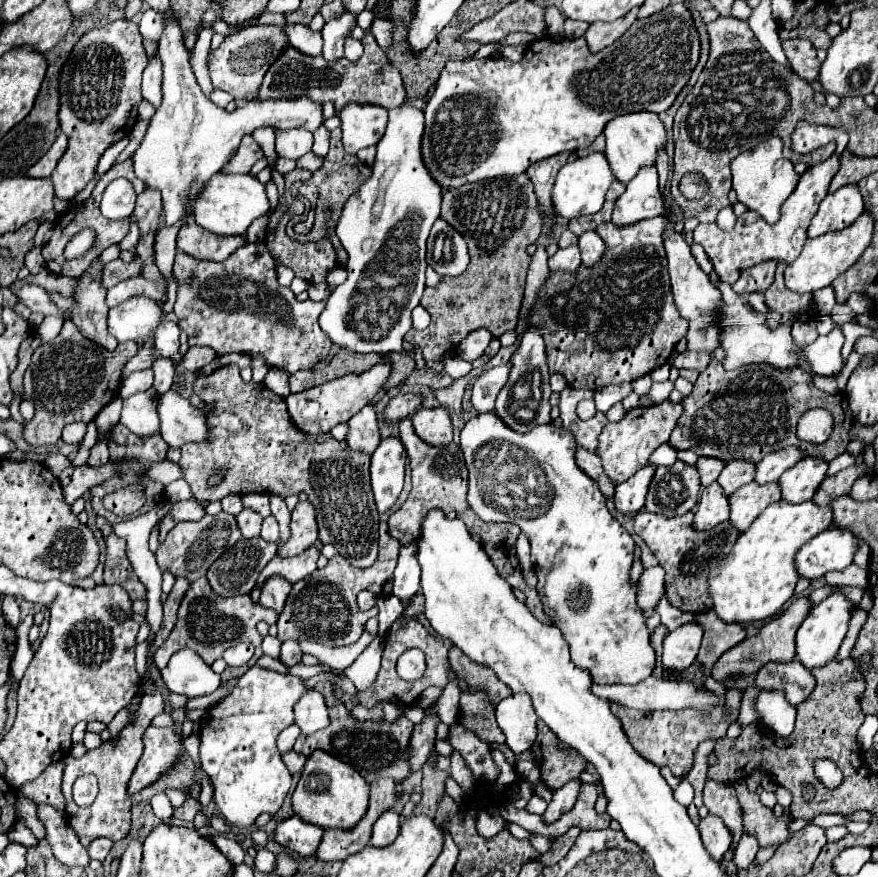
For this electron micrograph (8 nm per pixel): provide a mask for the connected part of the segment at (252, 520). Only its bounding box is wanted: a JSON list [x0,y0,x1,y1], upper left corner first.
[236,508,262,538]

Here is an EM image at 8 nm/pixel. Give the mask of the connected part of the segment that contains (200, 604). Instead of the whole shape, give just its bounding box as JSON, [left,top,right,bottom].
[154,578,278,670]

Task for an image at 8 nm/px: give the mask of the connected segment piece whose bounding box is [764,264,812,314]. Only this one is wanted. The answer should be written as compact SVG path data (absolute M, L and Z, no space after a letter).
M778 264L778 270L776 270L776 280L772 284L772 288L766 290L766 304L770 310L774 312L792 312L792 314L798 314L802 310L808 310L810 304L812 304L812 294L798 294L798 292L790 292L786 290L786 286L782 284L782 272L784 272L786 264Z

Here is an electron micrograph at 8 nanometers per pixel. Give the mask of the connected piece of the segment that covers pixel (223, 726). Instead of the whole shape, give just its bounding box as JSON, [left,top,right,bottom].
[200,666,308,828]

